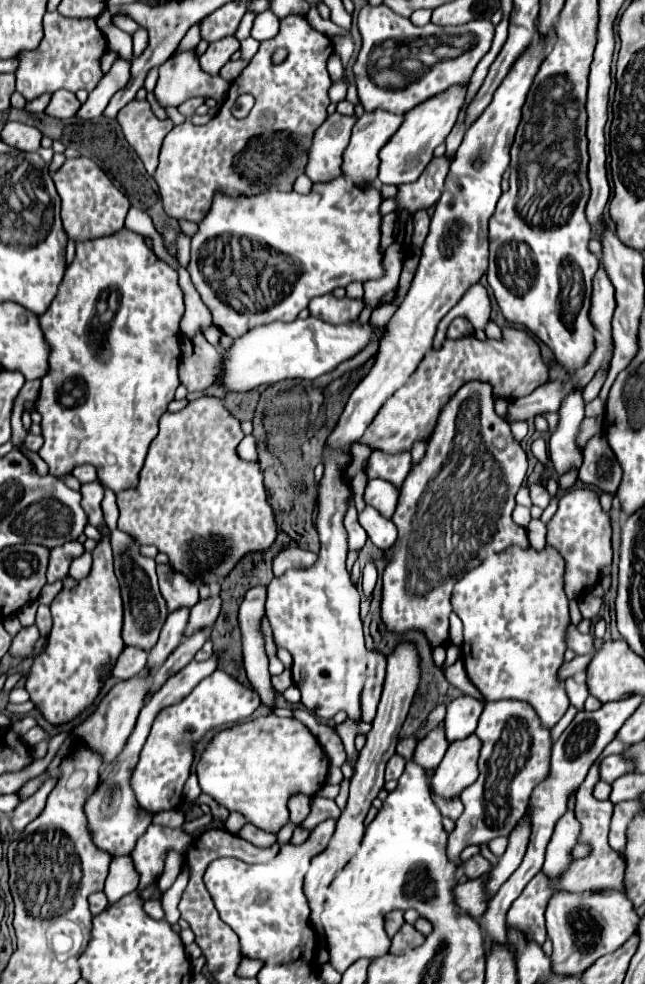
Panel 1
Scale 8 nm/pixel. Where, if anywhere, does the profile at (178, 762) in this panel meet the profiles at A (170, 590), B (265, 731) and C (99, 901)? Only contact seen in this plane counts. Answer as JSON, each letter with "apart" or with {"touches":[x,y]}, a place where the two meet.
{"A":"apart","B":{"touches":[237,722]},"C":"apart"}

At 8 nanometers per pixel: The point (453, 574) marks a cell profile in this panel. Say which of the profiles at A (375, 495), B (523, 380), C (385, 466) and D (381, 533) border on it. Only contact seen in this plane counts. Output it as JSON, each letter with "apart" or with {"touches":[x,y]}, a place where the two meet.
{"A":{"touches":[397,502]},"B":{"touches":[456,392]},"C":{"touches":[406,476]},"D":{"touches":[396,534]}}

